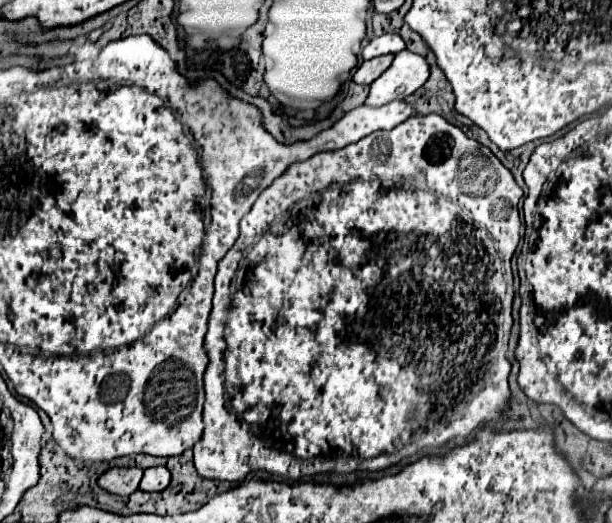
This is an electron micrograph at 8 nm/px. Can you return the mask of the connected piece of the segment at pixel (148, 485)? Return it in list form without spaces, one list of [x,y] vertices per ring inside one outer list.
[[[151,466],[143,472],[139,488],[145,492],[159,492],[159,490],[167,488],[169,480],[171,480],[171,474],[165,466]]]

